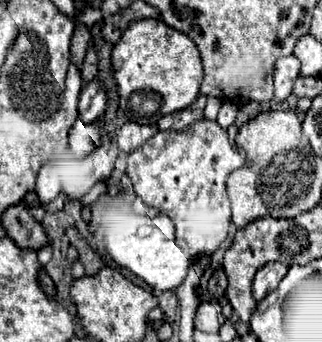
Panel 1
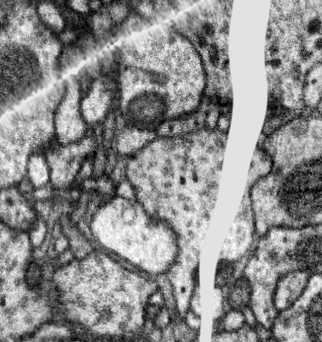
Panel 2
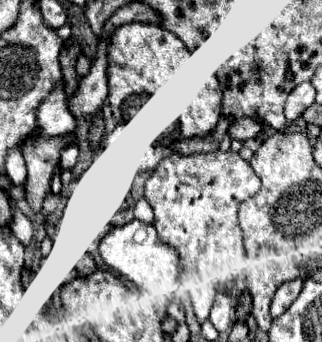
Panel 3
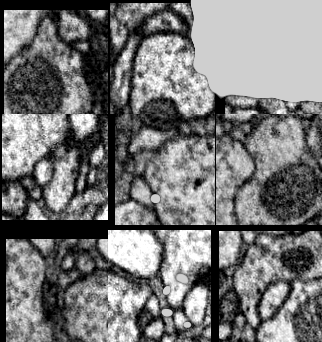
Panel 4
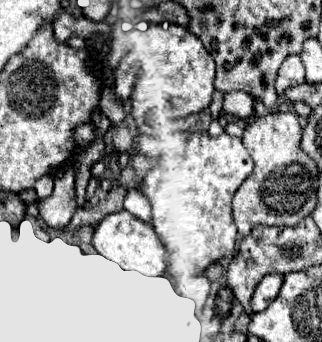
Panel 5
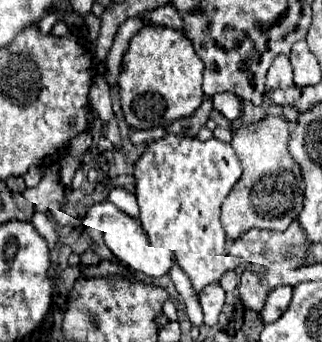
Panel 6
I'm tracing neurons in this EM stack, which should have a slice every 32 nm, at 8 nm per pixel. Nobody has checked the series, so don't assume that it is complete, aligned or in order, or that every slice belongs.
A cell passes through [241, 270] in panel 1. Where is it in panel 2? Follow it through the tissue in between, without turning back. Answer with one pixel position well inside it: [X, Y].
[321, 249]

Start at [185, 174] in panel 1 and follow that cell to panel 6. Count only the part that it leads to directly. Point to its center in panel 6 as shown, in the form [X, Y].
[181, 183]

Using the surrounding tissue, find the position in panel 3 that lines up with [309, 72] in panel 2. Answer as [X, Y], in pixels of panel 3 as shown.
[293, 91]

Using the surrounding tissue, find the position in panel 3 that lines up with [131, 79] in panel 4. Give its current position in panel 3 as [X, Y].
[110, 69]

